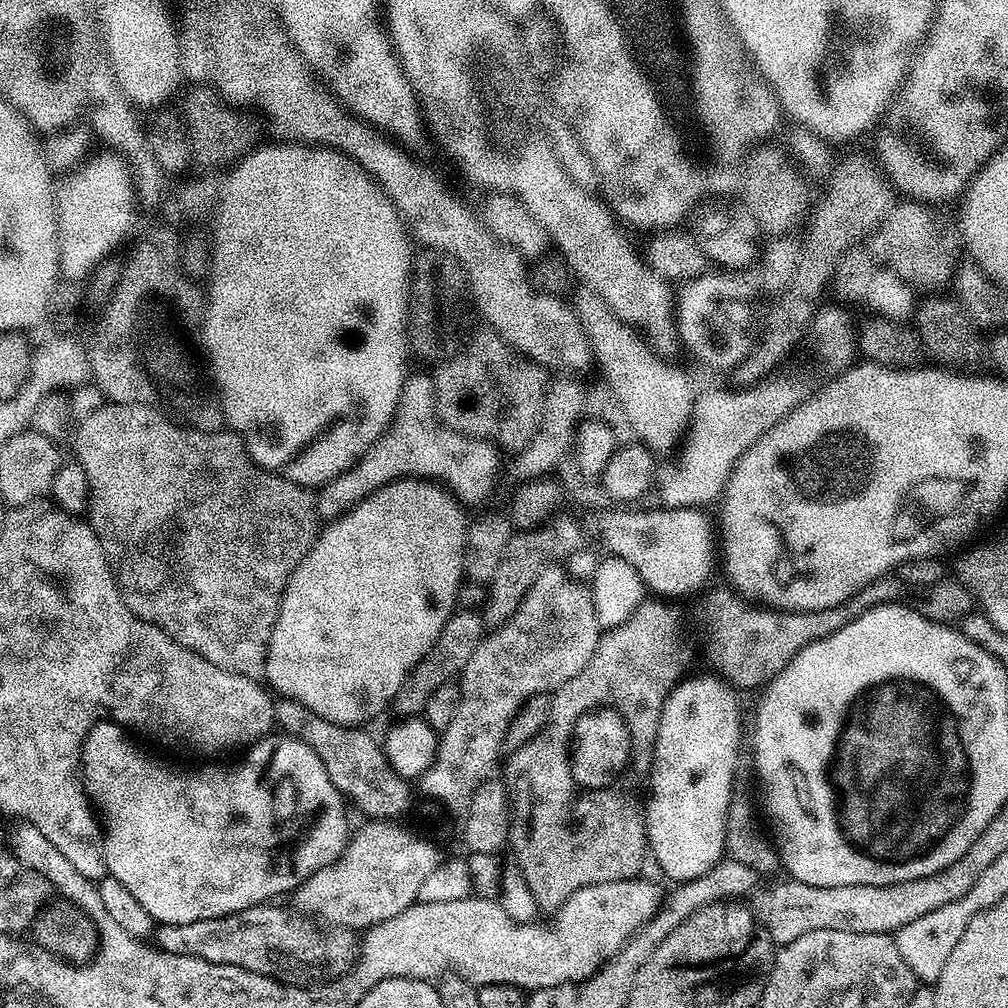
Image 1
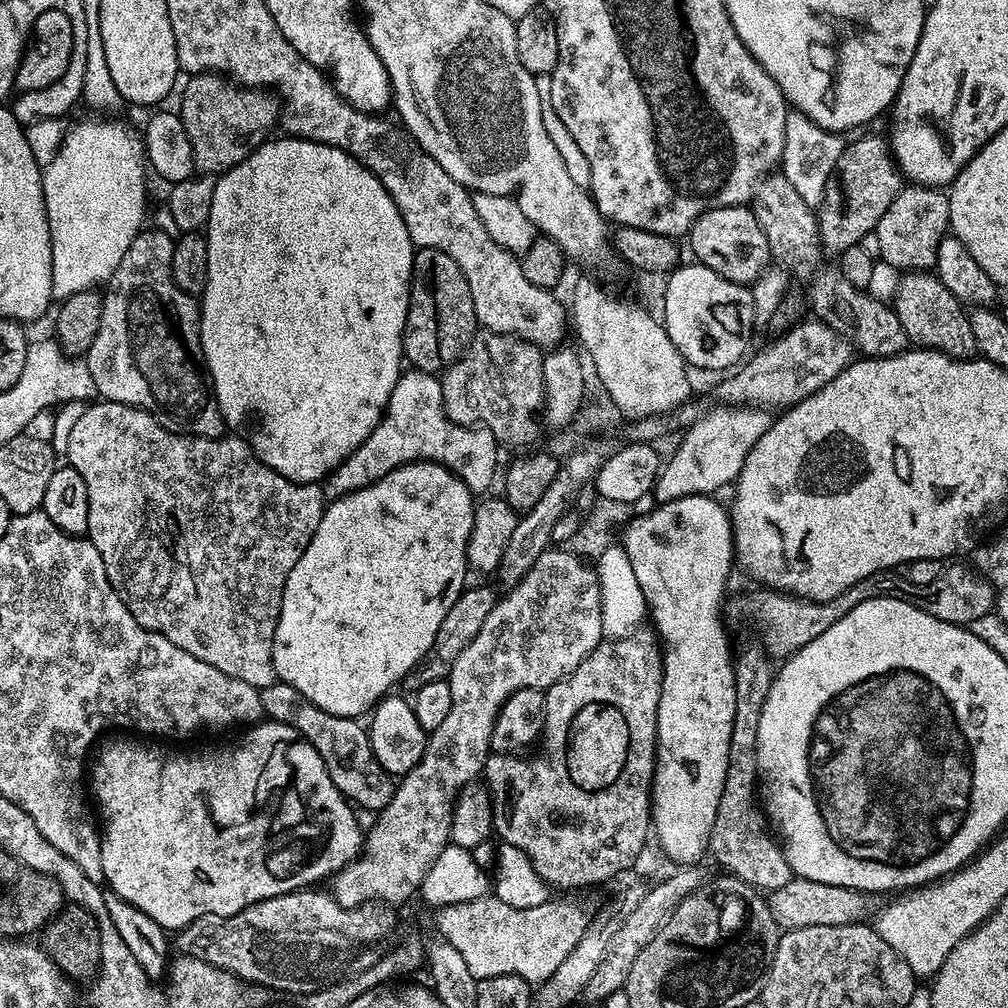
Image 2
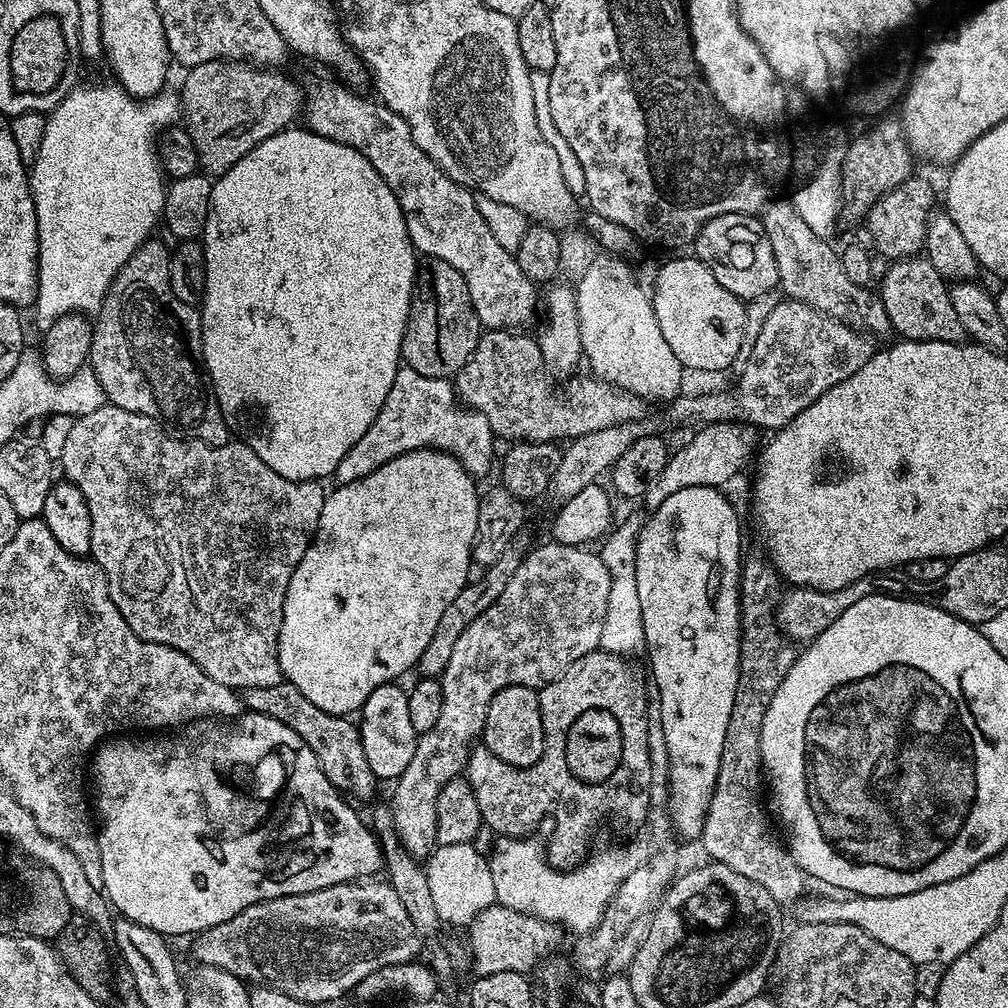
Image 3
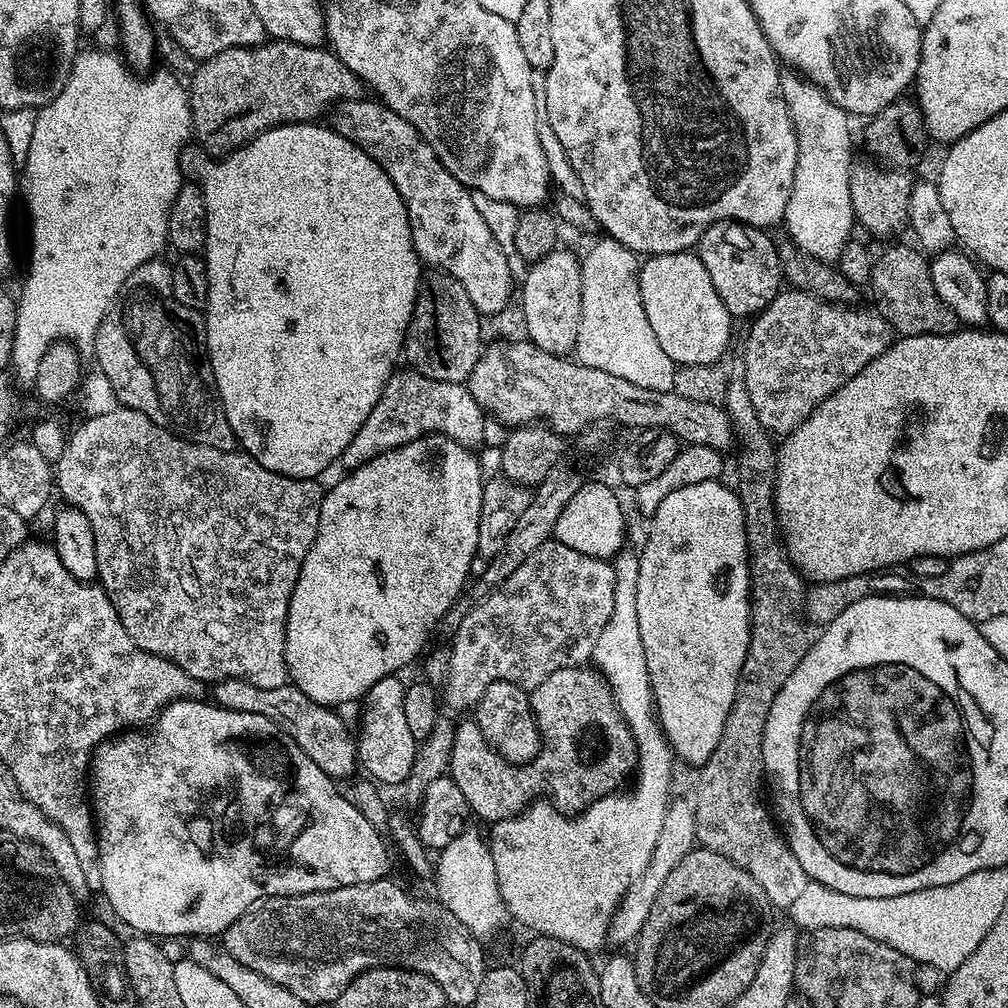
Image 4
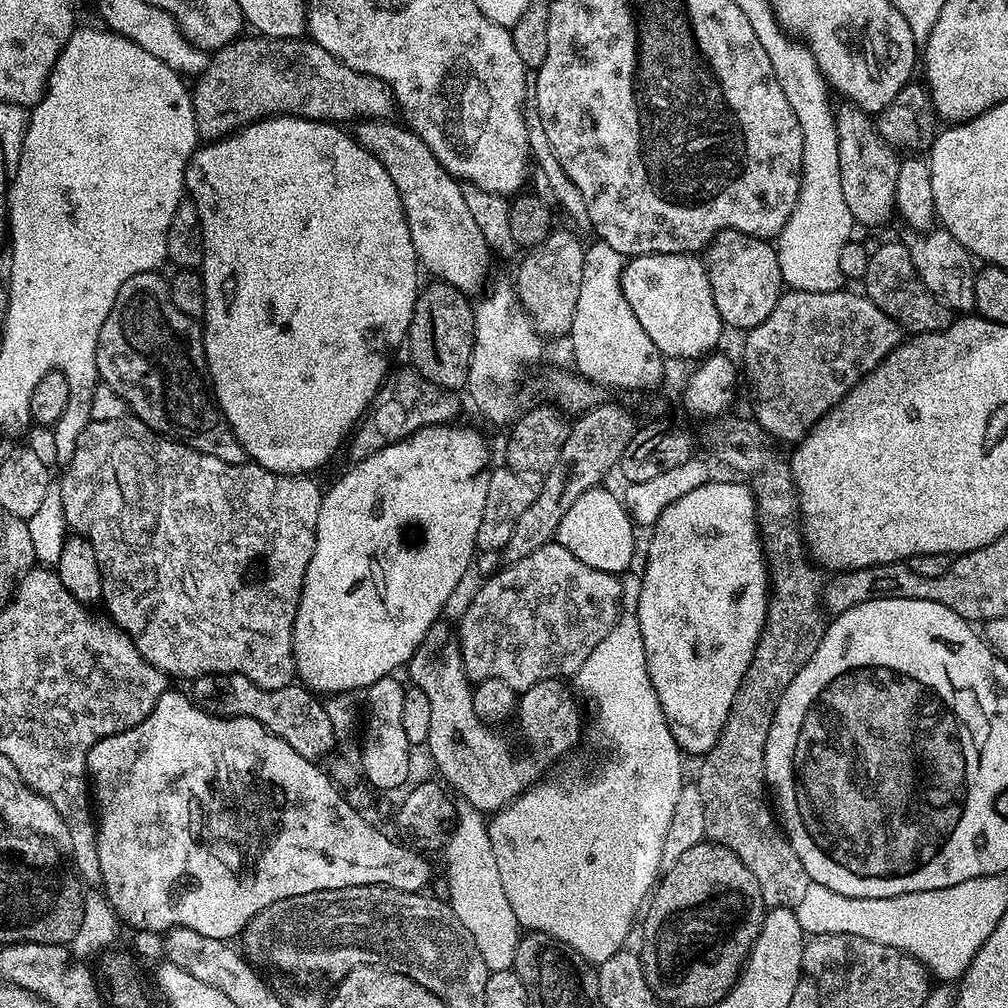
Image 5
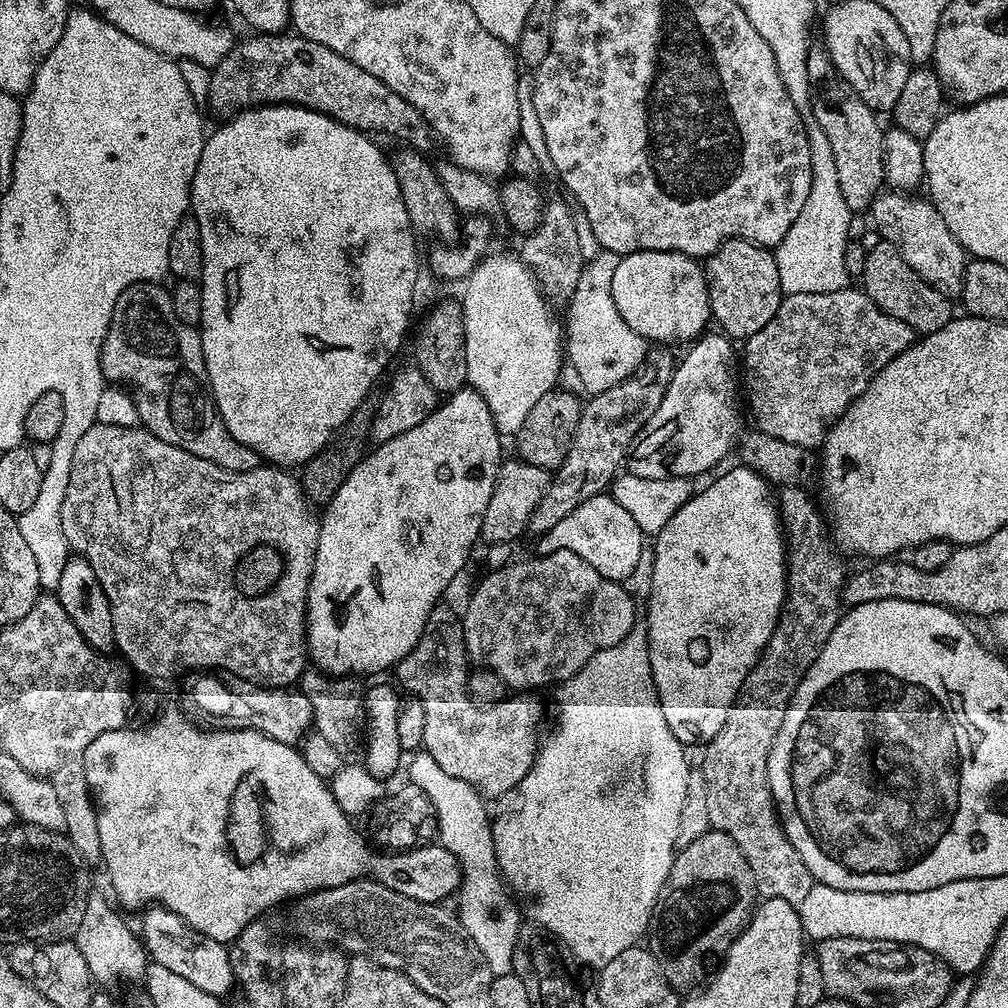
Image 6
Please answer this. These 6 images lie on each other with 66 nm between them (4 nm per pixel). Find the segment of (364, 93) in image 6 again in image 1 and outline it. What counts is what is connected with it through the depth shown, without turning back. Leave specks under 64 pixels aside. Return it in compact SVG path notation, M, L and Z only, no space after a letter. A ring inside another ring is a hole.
M196 86L191 90L193 92L184 100L182 115L192 135L190 148L195 163L197 160L204 168L231 166L257 147L259 140L256 139L260 136L260 128L262 132L262 124L251 111L224 103L220 95L207 86Z

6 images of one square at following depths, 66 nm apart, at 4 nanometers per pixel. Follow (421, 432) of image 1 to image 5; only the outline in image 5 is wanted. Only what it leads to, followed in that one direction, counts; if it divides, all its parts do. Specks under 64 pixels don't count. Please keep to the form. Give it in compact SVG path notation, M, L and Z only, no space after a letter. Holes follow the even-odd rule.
M408 366L401 372L395 372L380 385L366 415L351 433L353 461L364 460L378 450L412 436L418 429L427 428L429 424L444 424L457 417L455 414L460 408L460 396L455 391L443 390Z

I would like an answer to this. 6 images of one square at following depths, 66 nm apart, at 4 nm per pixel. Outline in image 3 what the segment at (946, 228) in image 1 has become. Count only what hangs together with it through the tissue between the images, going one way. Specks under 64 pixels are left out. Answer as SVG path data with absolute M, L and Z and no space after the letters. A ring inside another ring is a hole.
M913 178L902 182L894 190L890 190L876 201L873 208L868 209L866 225L872 235L871 247L877 253L888 256L889 261L903 260L905 256L915 256L924 248L924 239L928 233L928 222L933 215L932 203L938 196L924 180Z

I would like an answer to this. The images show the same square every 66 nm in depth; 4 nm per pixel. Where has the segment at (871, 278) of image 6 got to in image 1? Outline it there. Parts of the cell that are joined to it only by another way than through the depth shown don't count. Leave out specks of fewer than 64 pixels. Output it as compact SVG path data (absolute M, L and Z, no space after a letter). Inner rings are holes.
M928 294L924 301L917 303L914 308L914 327L921 349L933 356L937 365L958 372L976 374L981 371L983 364L989 363L988 345L981 329L965 314L959 300L948 294Z

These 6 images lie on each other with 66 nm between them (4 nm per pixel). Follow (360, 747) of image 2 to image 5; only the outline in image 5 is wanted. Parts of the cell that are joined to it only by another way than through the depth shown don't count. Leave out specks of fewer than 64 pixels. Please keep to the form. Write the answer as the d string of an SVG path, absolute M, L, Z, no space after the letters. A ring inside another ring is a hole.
M236 680L236 704L244 708L244 712L252 712L250 718L262 722L278 738L290 742L298 754L307 760L316 760L331 746L334 733L330 720L324 713L324 705L309 689L299 682L287 684L285 688L268 690L266 688L248 688L244 680Z

